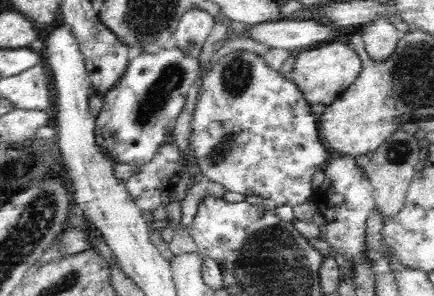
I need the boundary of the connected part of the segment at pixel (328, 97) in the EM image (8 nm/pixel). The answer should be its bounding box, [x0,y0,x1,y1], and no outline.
[288,40,362,105]

